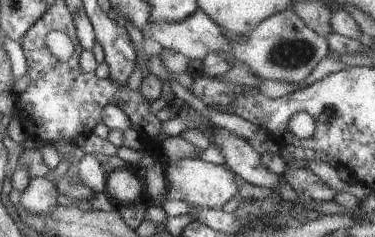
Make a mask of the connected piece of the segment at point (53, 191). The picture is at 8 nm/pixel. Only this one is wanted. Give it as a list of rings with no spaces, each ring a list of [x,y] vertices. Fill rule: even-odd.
[[[46,178],[31,179],[28,187],[22,192],[18,207],[34,215],[46,216],[58,205],[58,193],[56,186]]]

